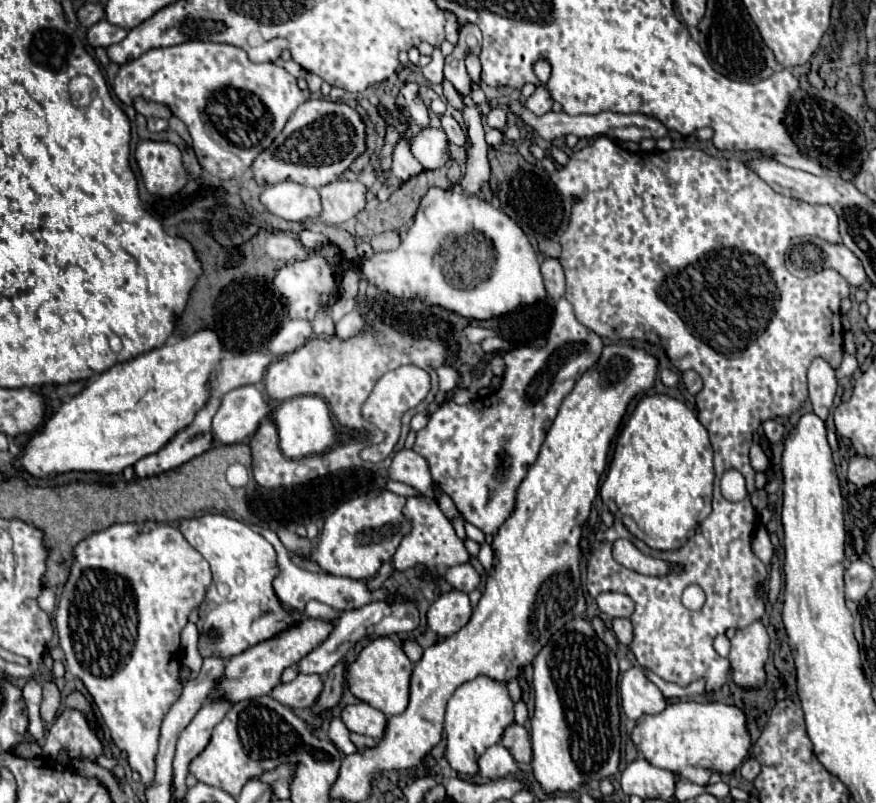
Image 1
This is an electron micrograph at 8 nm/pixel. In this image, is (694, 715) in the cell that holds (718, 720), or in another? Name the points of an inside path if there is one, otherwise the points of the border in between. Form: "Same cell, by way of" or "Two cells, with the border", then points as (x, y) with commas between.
Same cell, by way of (706, 717)

